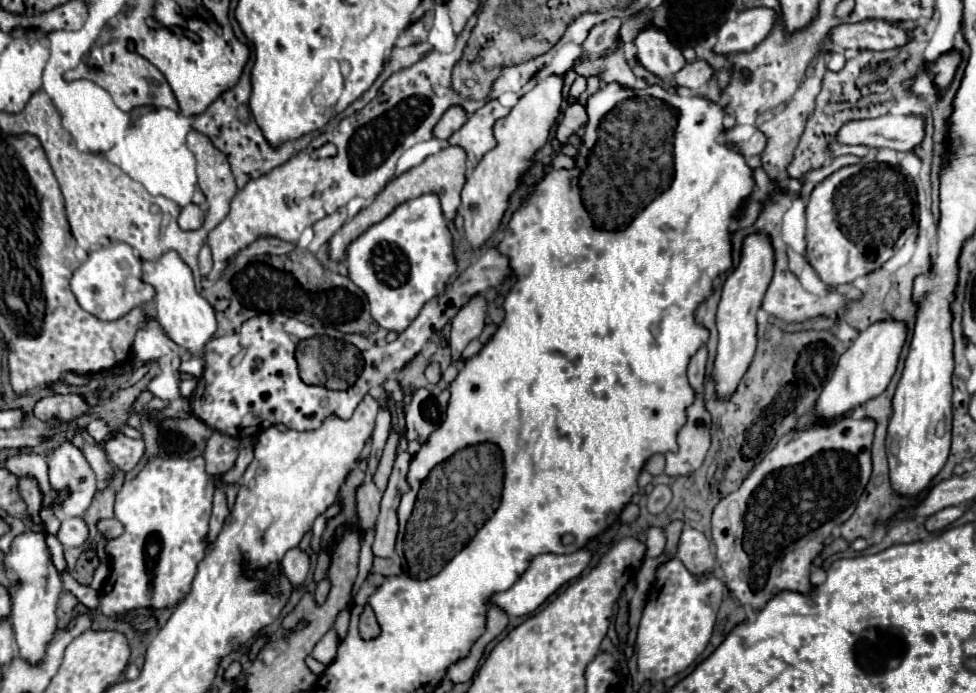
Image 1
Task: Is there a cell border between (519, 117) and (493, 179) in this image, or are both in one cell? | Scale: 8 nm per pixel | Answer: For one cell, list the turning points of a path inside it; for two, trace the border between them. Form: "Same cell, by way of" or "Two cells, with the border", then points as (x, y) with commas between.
Same cell, by way of (495, 179)

